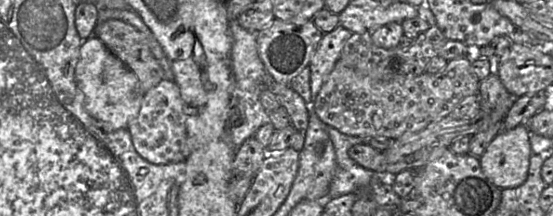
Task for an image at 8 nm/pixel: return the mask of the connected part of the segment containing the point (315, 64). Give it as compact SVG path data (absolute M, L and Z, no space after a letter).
M340 24L331 32L324 33L314 51L308 67L310 68L311 98L314 99L339 60L342 47L352 32Z

